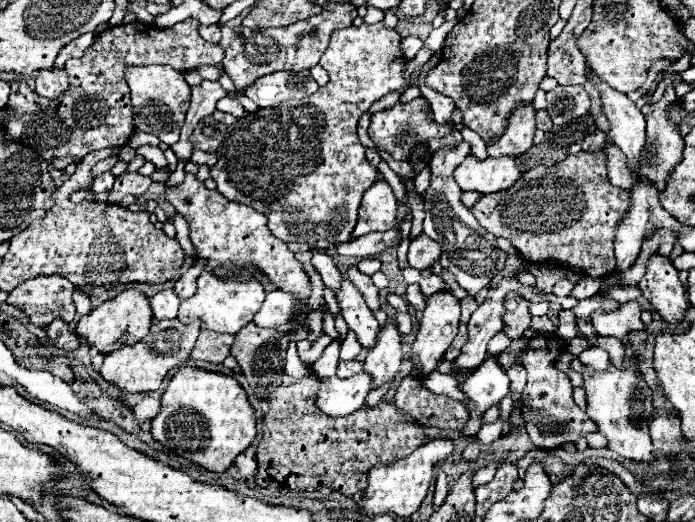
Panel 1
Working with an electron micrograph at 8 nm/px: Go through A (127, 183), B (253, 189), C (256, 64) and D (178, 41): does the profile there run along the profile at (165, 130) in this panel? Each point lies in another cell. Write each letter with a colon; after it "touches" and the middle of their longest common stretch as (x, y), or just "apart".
A: apart
B: apart
C: apart
D: touches (130, 96)

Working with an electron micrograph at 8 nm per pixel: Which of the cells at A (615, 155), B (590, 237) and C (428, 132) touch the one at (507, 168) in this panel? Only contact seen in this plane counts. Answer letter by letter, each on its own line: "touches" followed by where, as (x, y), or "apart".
A: apart
B: touches (504, 189)
C: apart

